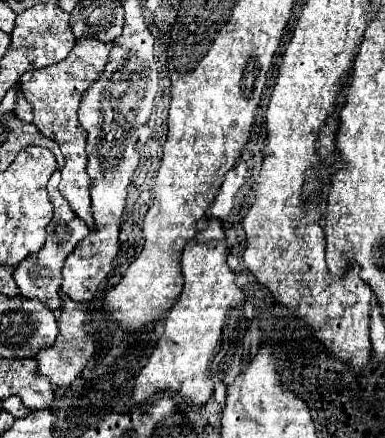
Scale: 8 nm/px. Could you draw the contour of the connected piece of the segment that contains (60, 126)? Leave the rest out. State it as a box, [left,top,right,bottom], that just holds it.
[21,39,113,230]

